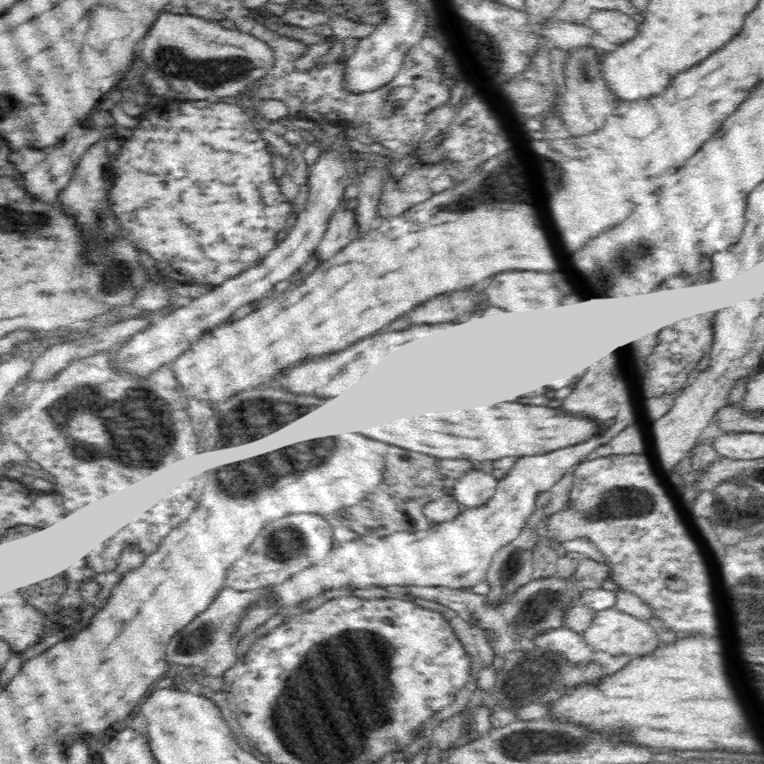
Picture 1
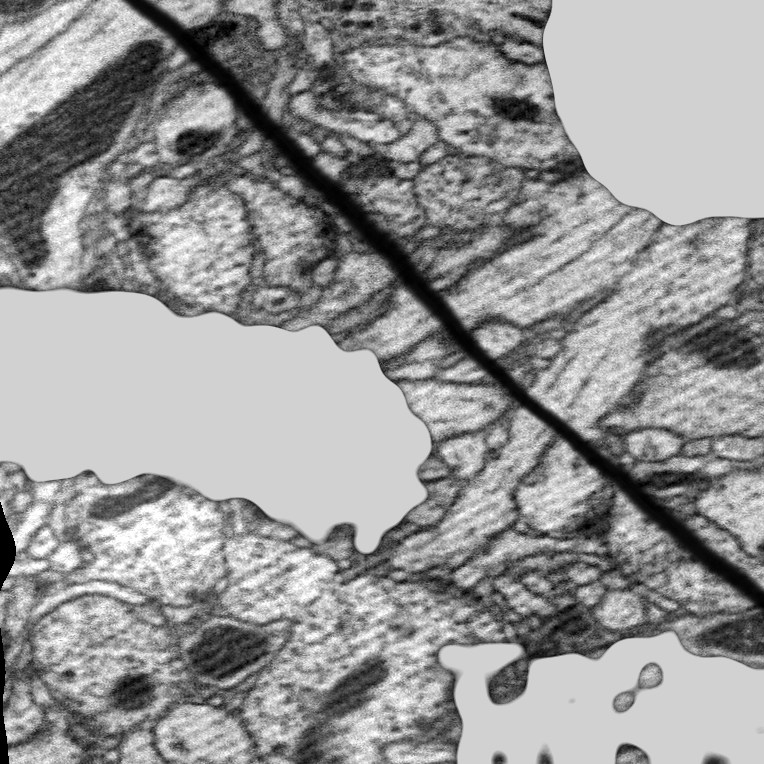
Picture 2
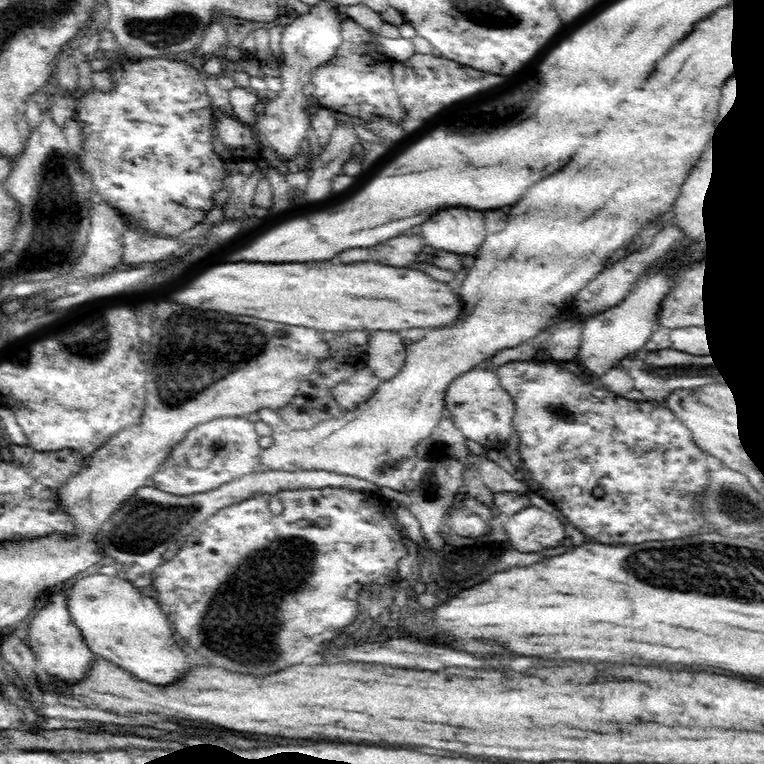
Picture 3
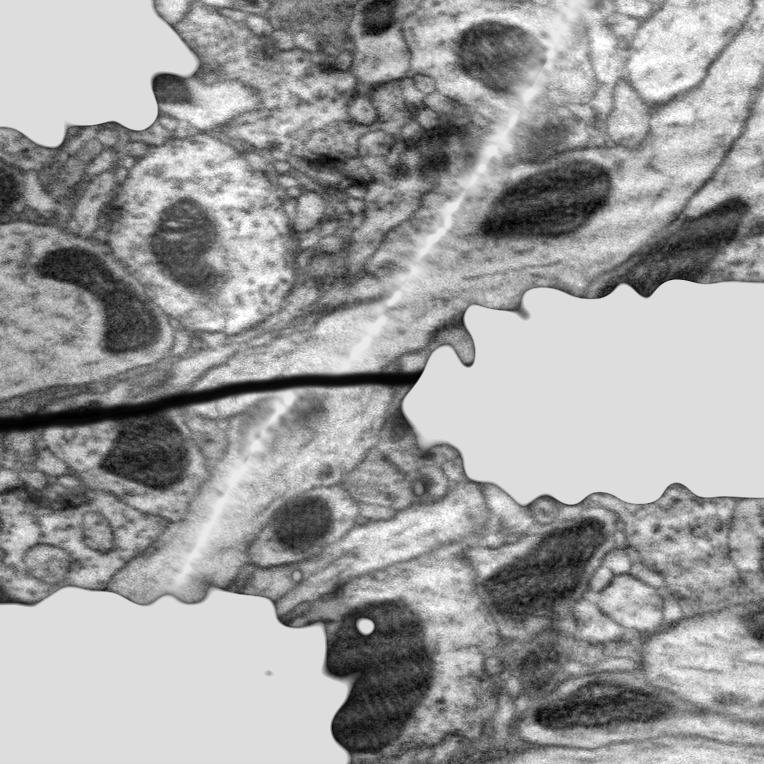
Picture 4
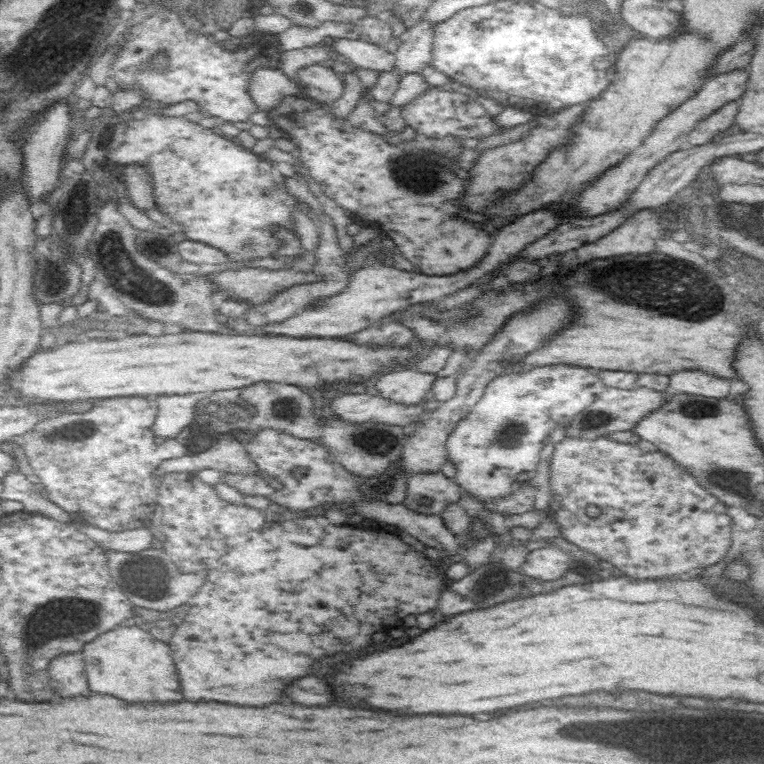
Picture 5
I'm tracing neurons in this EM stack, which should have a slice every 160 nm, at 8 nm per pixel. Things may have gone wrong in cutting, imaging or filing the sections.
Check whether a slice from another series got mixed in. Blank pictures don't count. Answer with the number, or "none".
none

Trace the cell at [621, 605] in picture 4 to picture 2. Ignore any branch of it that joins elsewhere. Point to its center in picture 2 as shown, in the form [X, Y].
[618, 609]

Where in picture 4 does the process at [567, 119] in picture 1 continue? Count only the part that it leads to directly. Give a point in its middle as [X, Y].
[629, 117]

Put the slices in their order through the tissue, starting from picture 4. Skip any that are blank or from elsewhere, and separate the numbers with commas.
4, 1, 3, 2, 5

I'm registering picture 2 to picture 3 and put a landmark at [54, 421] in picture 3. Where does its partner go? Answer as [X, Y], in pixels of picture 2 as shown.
[151, 570]

